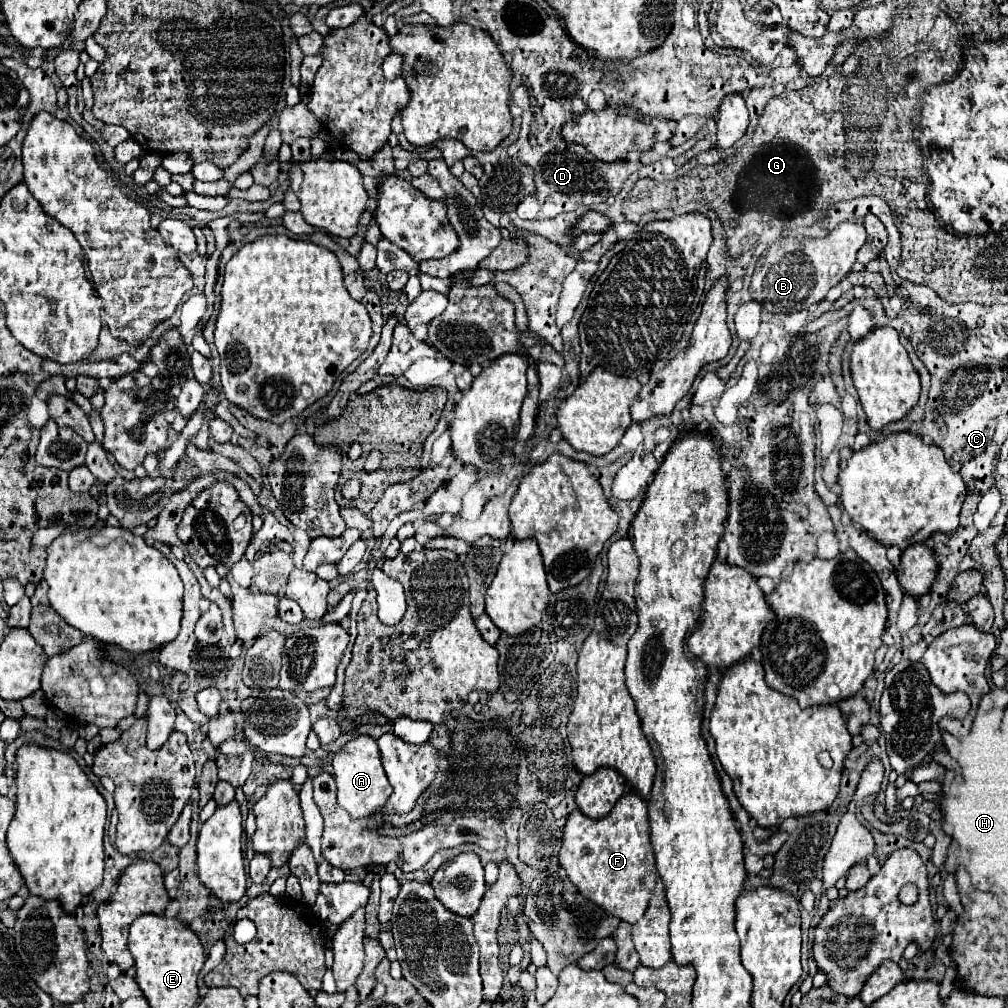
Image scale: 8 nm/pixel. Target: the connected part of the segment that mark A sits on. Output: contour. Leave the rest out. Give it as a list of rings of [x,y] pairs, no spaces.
[[[359,735],[345,743],[333,757],[333,775],[337,781],[337,805],[345,809],[353,819],[367,817],[381,809],[391,795],[391,785],[381,765],[381,753],[377,741],[369,735]]]

